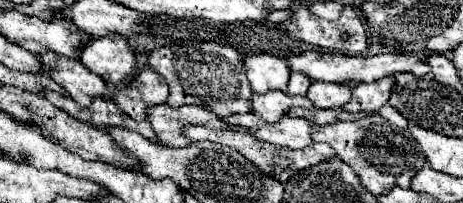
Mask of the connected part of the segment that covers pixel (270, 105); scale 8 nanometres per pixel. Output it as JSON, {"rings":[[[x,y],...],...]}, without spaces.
{"rings":[[[278,90],[268,92],[268,94],[254,94],[252,106],[254,106],[254,114],[258,114],[260,118],[264,118],[270,124],[282,120],[282,116],[286,116],[290,108],[316,110],[314,104],[306,96],[290,96],[290,94],[278,92]]]}

